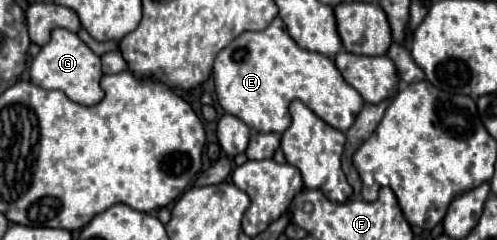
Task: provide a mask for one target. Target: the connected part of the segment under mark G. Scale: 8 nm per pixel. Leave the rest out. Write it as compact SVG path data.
M65 28L53 30L49 44L45 44L41 52L32 59L29 73L33 84L45 90L63 90L77 104L93 106L103 100L103 90L99 86L99 80L103 76L101 58L77 34Z

